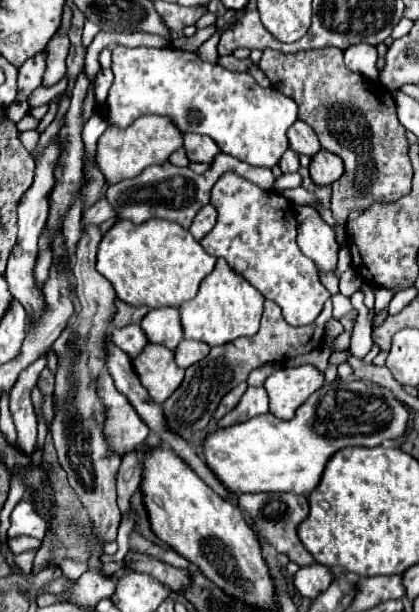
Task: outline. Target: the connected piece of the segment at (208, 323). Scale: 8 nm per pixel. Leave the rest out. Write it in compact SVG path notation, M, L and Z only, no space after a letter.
M218 258L214 272L202 282L196 298L180 306L184 338L202 340L208 346L220 346L240 336L252 336L258 332L264 310L264 296L250 286L240 274L236 274L226 260Z

